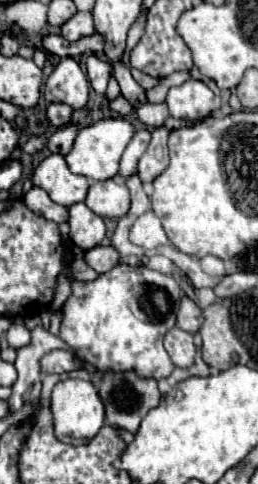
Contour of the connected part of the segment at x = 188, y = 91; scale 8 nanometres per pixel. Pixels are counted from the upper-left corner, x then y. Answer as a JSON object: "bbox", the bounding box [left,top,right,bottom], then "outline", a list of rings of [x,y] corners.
{"bbox":[167,78,219,120],"outline":[[[189,78],[185,84],[169,88],[167,108],[173,118],[197,120],[207,118],[219,110],[219,96],[215,96],[205,82]]]}

